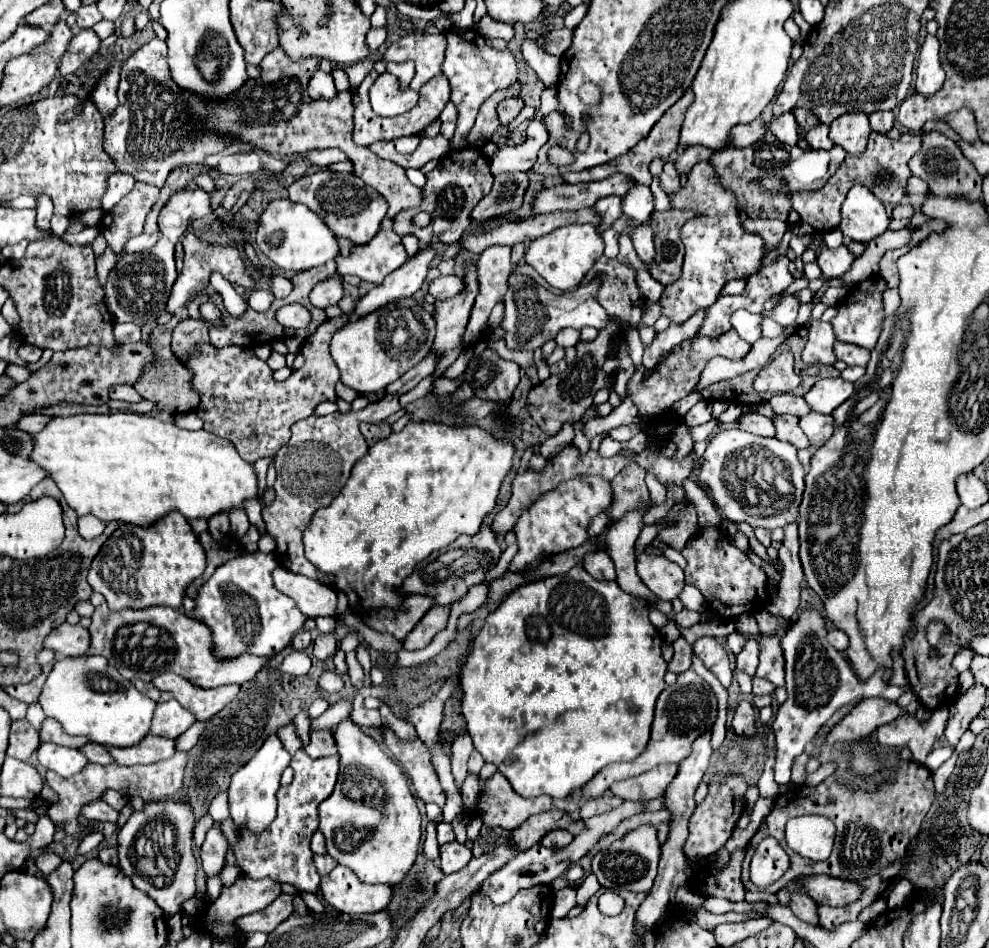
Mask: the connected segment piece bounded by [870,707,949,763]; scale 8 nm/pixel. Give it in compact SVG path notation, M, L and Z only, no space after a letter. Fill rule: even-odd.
M948 707L932 711L932 717L924 723L920 723L916 717L904 715L896 721L890 721L888 725L880 726L870 735L870 739L882 747L906 745L910 747L914 761L924 763L926 755L932 751L934 741L942 737L948 717Z

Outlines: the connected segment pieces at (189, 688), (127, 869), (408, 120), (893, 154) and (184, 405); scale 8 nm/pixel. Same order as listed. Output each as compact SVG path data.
M160 673L158 677L154 677L152 683L158 691L172 693L172 697L176 697L176 701L182 707L186 707L190 713L194 713L196 719L200 721L208 721L210 717L214 717L240 691L240 685L222 685L216 689L202 689L176 673Z
M150 801L142 811L132 811L126 825L118 831L118 867L126 877L132 879L132 885L146 895L150 895L164 913L178 913L182 901L194 897L196 891L196 857L192 851L192 833L194 833L194 811L186 801Z
M371 71L360 84L354 97L354 143L356 143L356 145L372 145L372 143L376 143L376 141L394 141L394 139L398 139L398 137L420 135L426 125L430 125L432 121L438 119L438 115L442 113L444 105L450 101L450 85L448 85L448 79L440 73L440 75L432 77L432 79L420 89L418 107L414 107L414 109L410 109L408 113L402 113L402 115L398 115L398 117L380 117L380 115L372 113L369 102L369 88L378 76L379 74L376 71Z
M912 131L904 133L898 141L886 139L880 133L870 133L866 151L862 155L856 155L856 157L846 155L840 169L818 191L794 191L794 193L790 193L790 189L788 189L788 185L786 185L786 181L782 177L764 177L764 179L758 179L758 183L768 193L790 195L790 203L792 203L794 211L800 215L802 223L808 223L816 233L826 233L826 231L838 227L838 223L840 223L840 205L842 205L848 189L852 185L856 185L856 183L868 187L882 203L898 205L902 201L902 197L906 195L906 183L912 177L912 173L908 169L908 161L918 153L920 141L922 141L922 133L912 133Z
M174 315L168 323L158 325L150 331L150 341L148 347L156 353L152 365L146 365L144 373L140 375L140 381L136 381L134 389L148 401L156 403L158 409L168 411L172 415L180 415L180 413L190 413L196 411L196 405L200 405L200 397L196 393L196 389L192 389L192 373L188 373L188 367L172 353L170 349L170 341L172 341L172 331L176 327L176 323L180 321L178 315Z

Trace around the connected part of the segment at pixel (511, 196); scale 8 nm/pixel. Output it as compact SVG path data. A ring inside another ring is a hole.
M512 171L496 175L492 191L472 211L472 225L480 225L490 217L520 209L526 187L528 187L526 173Z

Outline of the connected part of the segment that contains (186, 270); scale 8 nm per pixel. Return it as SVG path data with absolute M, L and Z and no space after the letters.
M188 231L184 235L184 267L176 279L176 285L172 287L172 293L168 297L168 305L166 305L166 311L168 313L176 313L178 309L182 309L190 299L194 299L198 293L202 293L206 289L206 283L210 281L210 273L212 271L220 271L224 275L224 279L228 279L230 283L242 287L244 291L252 291L254 289L254 275L248 271L246 267L246 261L242 259L240 251L236 247L218 247L218 245L208 245L208 243L202 243L194 231Z

